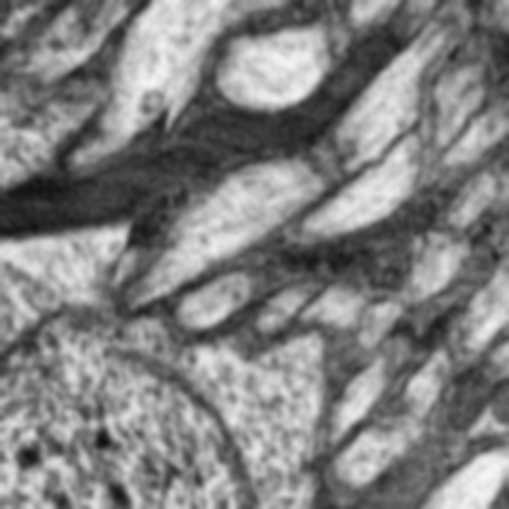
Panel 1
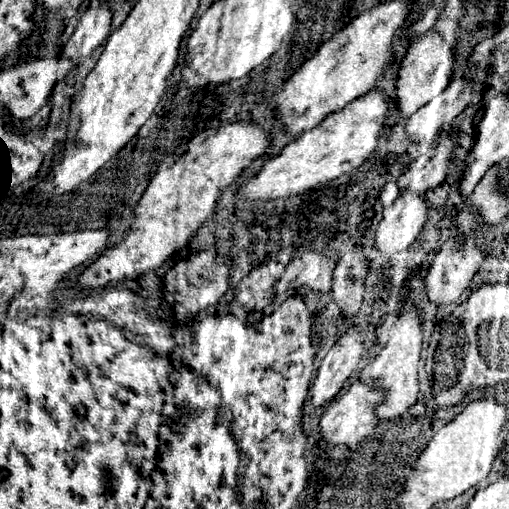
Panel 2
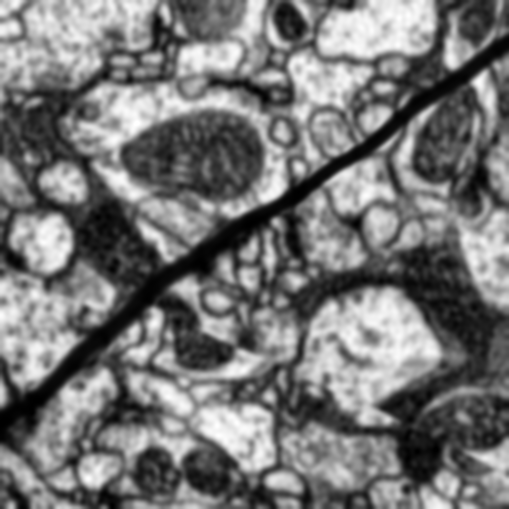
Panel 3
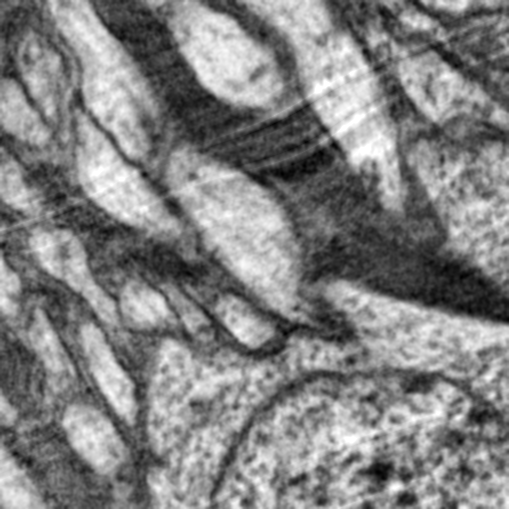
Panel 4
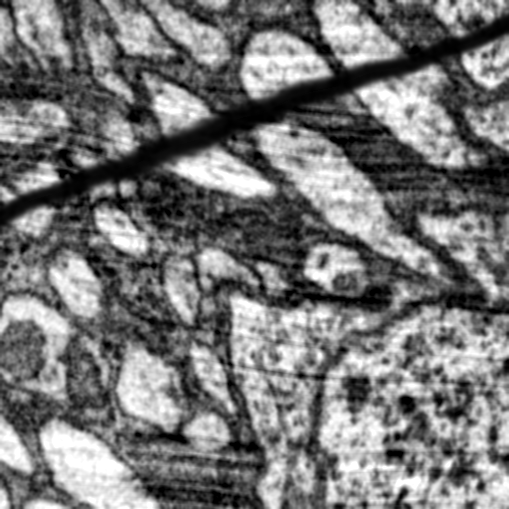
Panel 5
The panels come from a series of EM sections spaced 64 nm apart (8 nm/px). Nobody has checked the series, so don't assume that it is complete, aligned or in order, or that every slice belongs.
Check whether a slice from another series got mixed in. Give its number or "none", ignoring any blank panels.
3

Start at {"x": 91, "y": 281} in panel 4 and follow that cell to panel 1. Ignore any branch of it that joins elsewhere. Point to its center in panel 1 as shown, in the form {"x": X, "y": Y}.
{"x": 376, "y": 324}

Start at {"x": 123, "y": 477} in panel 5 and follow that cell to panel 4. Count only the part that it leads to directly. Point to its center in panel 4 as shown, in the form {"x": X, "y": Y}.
{"x": 1, "y": 477}

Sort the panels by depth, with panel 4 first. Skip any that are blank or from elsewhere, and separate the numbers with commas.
4, 1, 2, 5

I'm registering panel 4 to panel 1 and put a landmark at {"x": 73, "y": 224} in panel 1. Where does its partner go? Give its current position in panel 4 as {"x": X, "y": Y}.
{"x": 424, "y": 303}

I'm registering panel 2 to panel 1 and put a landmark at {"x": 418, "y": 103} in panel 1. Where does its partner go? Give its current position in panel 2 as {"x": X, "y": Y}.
{"x": 399, "y": 57}

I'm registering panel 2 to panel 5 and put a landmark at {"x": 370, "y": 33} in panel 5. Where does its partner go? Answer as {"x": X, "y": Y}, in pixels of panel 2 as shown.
{"x": 140, "y": 18}

